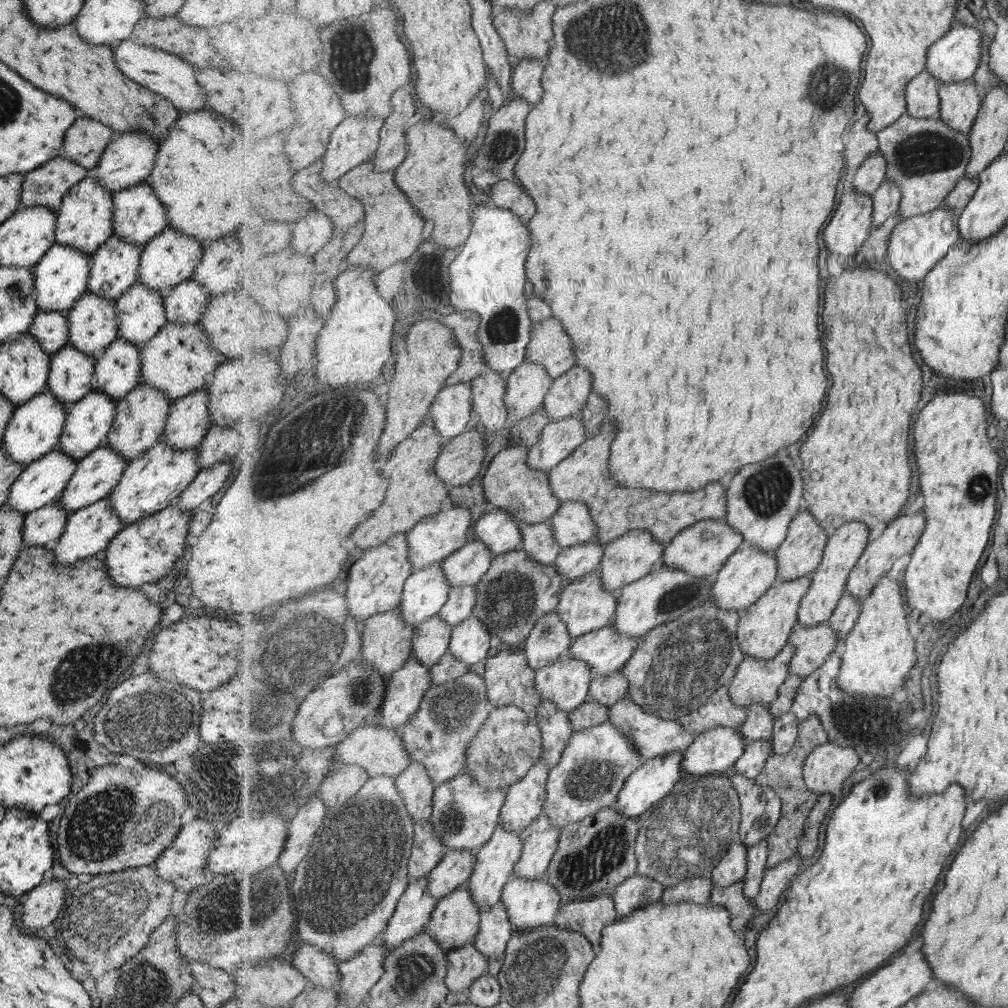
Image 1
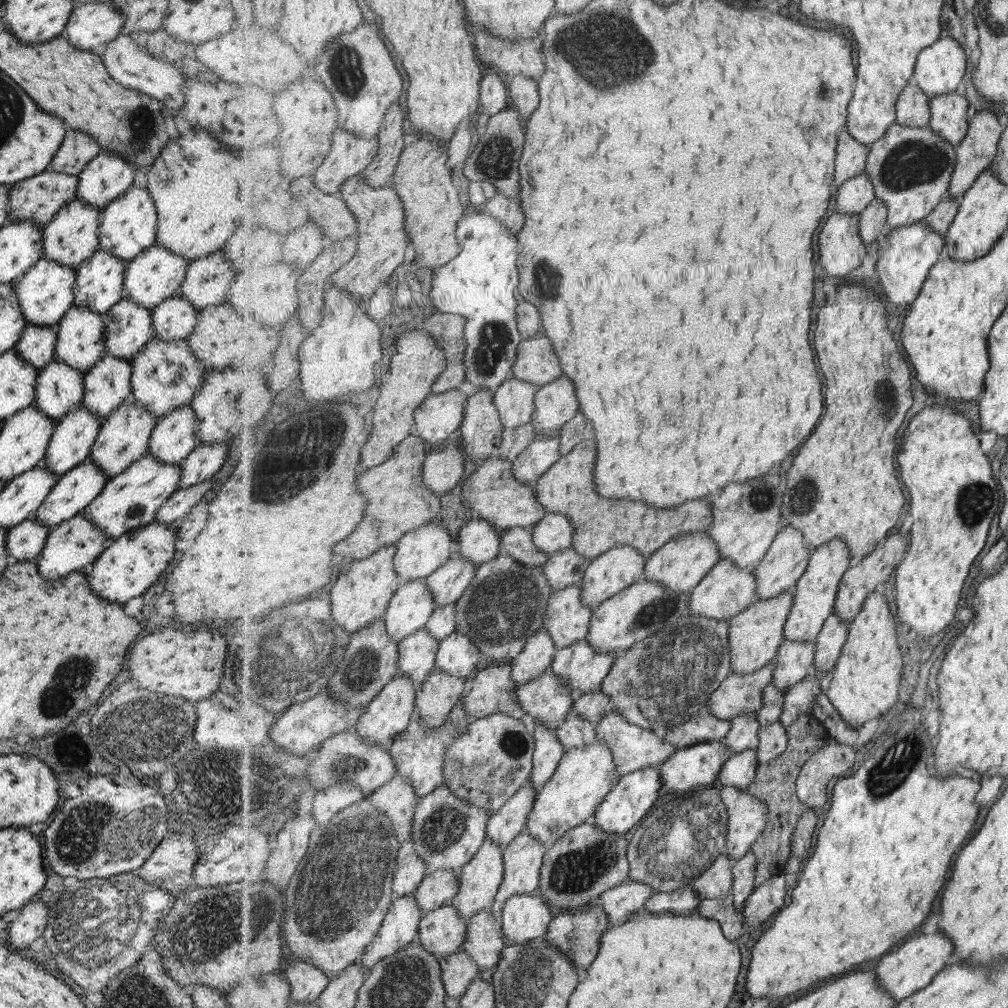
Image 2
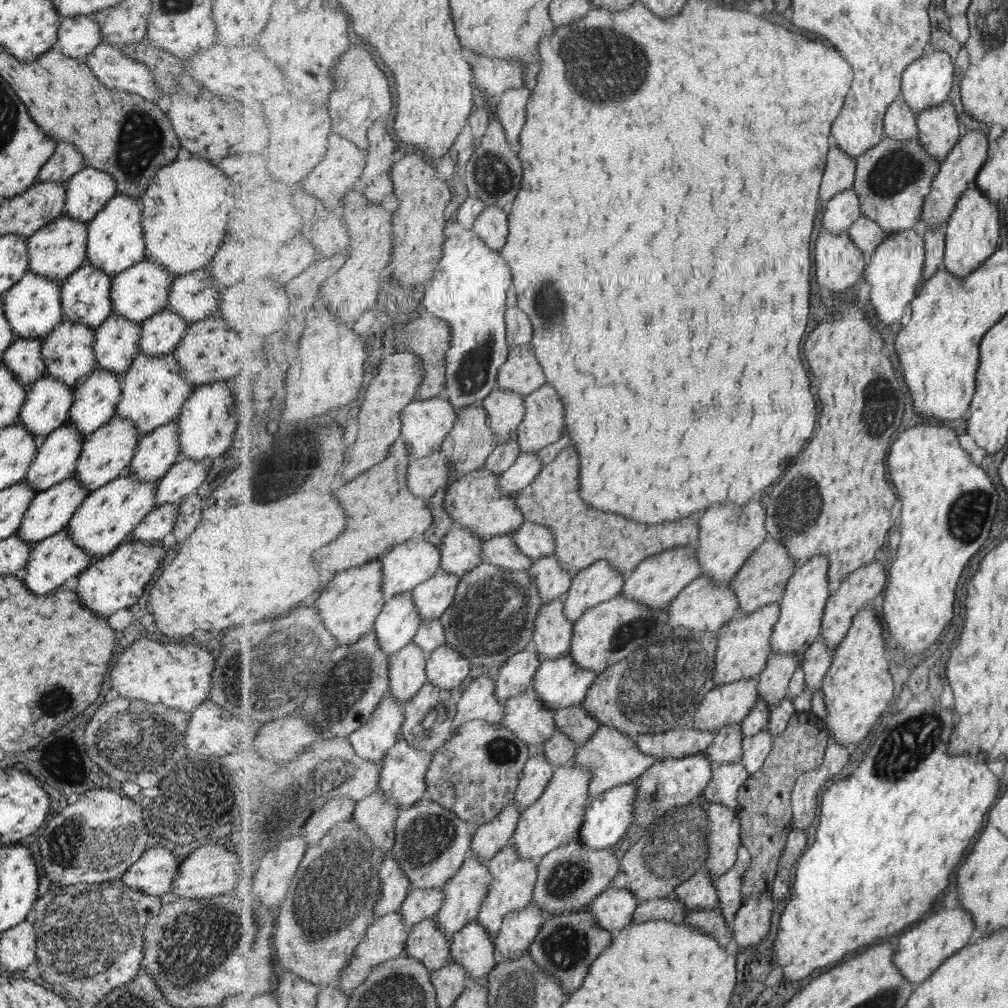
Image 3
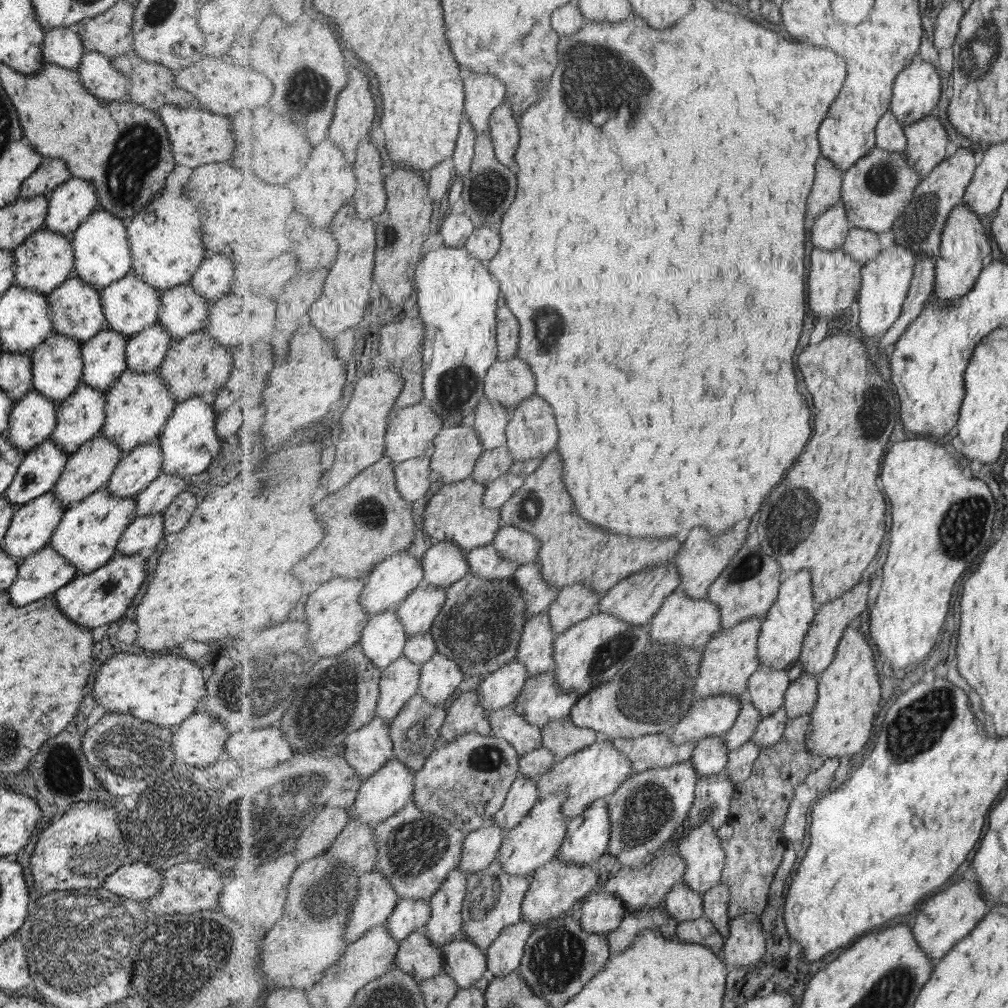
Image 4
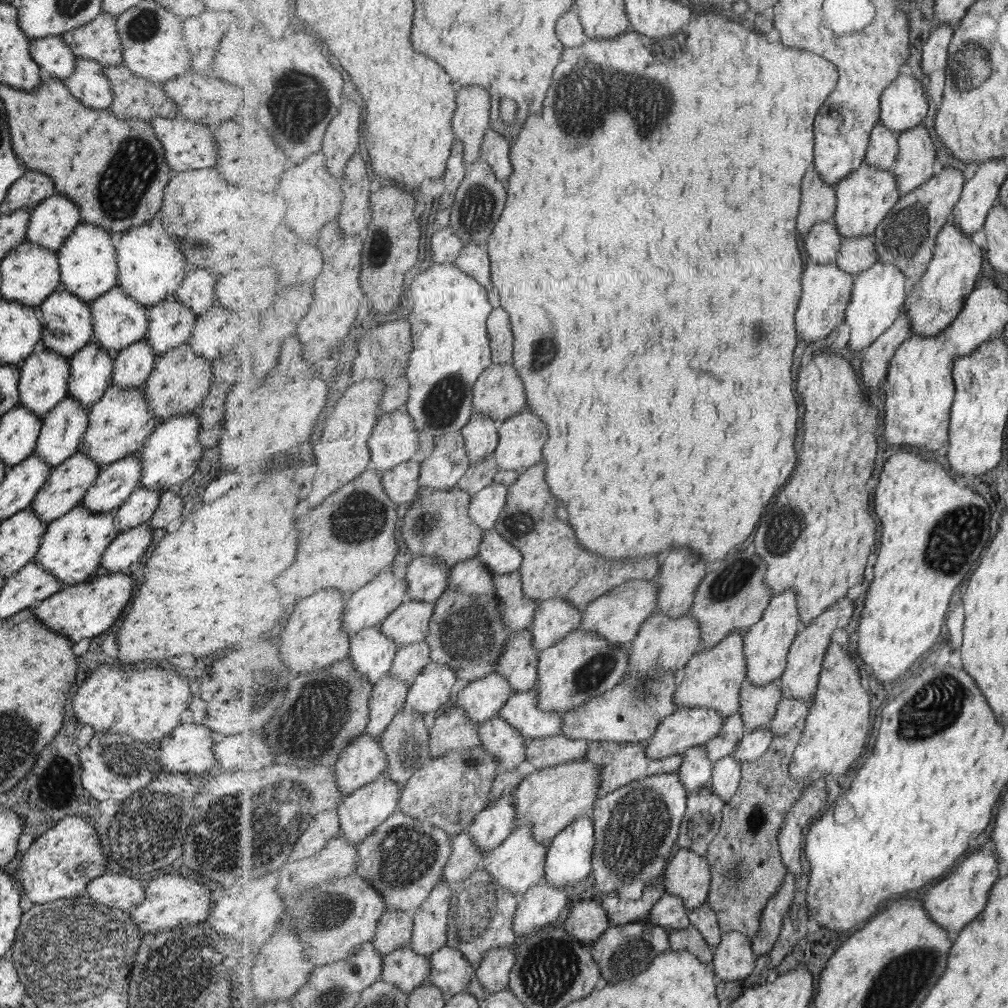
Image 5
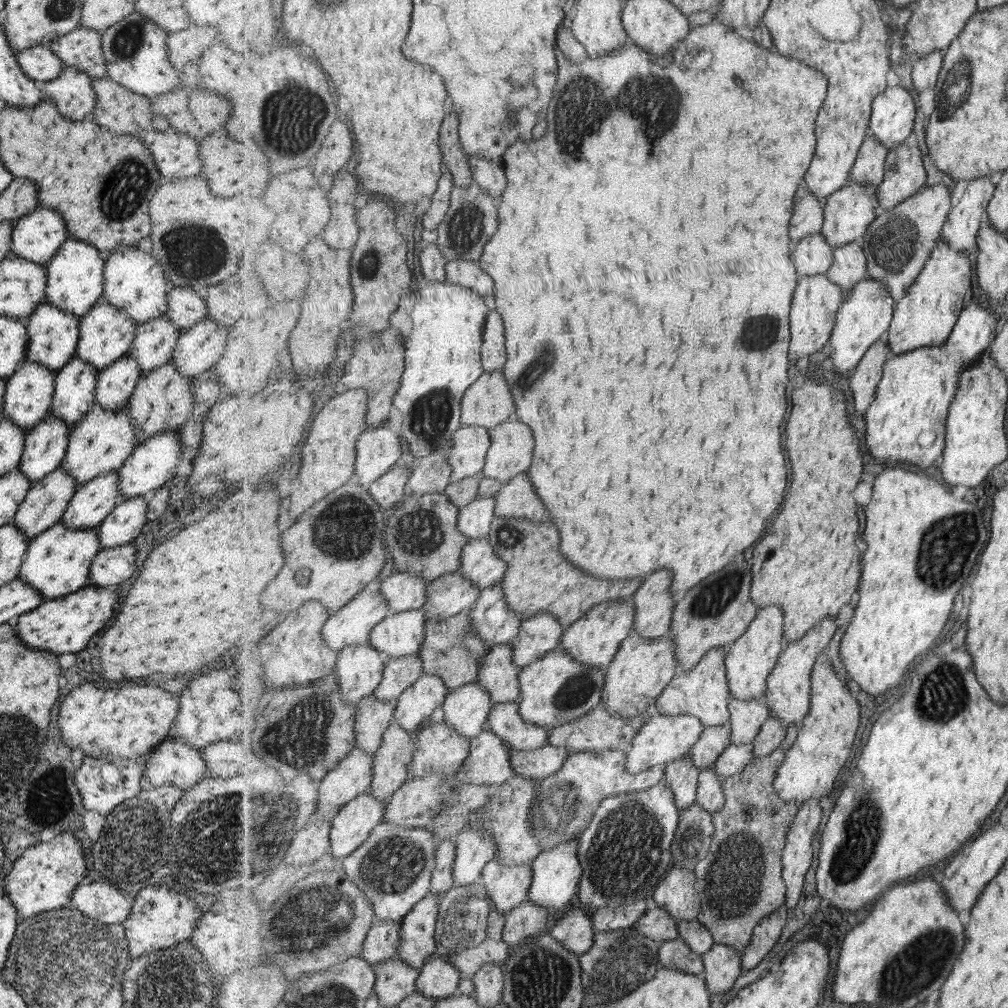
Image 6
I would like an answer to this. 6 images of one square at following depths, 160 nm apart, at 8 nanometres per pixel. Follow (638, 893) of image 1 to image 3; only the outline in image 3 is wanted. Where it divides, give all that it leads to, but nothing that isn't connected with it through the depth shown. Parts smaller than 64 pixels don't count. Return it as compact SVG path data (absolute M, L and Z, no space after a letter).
M609 887L592 902L589 912L593 912L599 926L615 932L632 924L640 902L637 895L629 889Z

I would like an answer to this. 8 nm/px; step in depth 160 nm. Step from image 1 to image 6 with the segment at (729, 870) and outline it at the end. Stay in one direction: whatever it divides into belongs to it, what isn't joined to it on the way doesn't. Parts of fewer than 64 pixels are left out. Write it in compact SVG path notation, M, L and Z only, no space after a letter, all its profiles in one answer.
M657 906L641 917L635 928L649 938L663 943L680 936L678 923L679 921L665 907Z

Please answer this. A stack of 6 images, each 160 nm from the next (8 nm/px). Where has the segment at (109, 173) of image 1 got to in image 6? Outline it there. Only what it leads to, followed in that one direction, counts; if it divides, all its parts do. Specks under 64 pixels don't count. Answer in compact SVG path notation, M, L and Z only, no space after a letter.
M39 207L15 221L9 250L17 258L45 266L67 238L63 217L56 210Z

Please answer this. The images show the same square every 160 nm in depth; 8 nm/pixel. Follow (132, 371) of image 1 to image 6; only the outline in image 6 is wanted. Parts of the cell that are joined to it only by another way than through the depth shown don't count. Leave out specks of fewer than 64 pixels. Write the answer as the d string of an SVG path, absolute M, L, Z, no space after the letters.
M49 412L24 438L17 466L30 482L43 478L60 466L72 427Z

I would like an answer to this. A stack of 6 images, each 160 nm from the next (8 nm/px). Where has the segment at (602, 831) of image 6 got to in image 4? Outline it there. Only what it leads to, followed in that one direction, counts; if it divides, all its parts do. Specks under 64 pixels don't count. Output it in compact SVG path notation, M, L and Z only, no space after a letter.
M692 761L681 762L669 768L659 767L632 774L615 795L607 798L612 822L612 841L608 852L616 856L621 868L642 869L659 858L660 850L688 818L700 777Z

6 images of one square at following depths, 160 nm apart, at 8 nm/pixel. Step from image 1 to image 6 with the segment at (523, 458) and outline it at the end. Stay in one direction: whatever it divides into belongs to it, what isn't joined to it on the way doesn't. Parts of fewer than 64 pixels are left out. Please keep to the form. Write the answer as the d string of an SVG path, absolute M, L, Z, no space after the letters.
M446 493L415 494L389 513L385 530L387 552L394 560L395 572L419 573L429 582L459 571L462 554L470 541L460 532L458 507Z

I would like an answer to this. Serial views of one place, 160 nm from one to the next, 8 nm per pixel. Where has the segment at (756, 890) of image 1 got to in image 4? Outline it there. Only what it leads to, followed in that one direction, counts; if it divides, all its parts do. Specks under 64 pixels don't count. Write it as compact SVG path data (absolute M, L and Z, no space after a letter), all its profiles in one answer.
M721 883L708 890L704 895L705 917L714 922L725 940L731 934L729 900L731 900L731 890L729 890L729 886Z

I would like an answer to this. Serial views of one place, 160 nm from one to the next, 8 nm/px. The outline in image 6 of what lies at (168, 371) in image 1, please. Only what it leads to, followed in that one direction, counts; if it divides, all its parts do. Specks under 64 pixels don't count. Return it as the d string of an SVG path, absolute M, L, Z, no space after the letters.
M94 402L90 408L72 427L59 466L74 478L76 486L89 482L99 473L117 471L137 444L126 407L110 411Z

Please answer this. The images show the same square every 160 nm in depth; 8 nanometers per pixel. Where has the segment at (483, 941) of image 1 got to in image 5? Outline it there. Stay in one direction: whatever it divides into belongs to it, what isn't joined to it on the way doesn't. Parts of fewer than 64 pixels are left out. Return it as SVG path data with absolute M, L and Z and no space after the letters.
M443 947L430 956L432 973L428 984L444 990L448 997L463 992L469 986L478 966L474 965L462 950L453 947Z

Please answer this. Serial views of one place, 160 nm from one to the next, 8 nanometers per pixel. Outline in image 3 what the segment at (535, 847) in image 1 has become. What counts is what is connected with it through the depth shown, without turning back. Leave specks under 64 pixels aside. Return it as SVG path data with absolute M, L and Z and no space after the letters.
M509 843L494 857L488 864L494 883L490 886L489 896L483 901L480 913L476 919L489 929L493 939L501 930L504 916L507 916L511 911L521 910L532 902L538 879L538 861L534 862L521 858L522 856L516 849L515 843Z

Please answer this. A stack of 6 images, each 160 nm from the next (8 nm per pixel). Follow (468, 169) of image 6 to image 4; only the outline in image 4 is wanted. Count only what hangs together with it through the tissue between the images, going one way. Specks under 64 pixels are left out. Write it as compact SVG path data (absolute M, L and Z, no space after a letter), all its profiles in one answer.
M471 74L465 86L465 118L471 121L479 136L489 130L494 110L505 102L508 88L491 74Z

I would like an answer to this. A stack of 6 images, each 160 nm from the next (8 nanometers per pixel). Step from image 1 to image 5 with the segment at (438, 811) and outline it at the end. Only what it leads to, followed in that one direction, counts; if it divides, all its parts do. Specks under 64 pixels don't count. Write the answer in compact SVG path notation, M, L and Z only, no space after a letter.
M398 809L391 817L375 829L375 832L358 844L356 874L370 882L386 900L387 909L415 912L442 881L445 867L453 852L451 835L433 823L418 819Z

